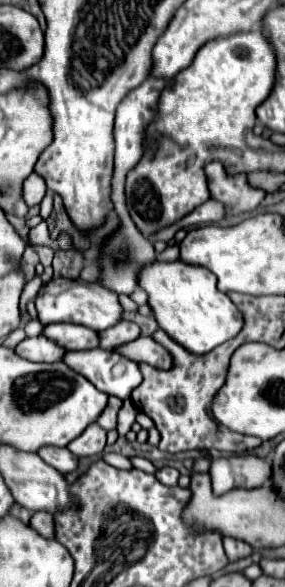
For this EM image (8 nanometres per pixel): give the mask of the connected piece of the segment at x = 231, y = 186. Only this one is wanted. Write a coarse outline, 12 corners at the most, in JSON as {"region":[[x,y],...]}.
{"region":[[209,162],[211,198],[227,204],[227,214],[255,210],[263,190],[245,174],[229,176],[221,162]]}

